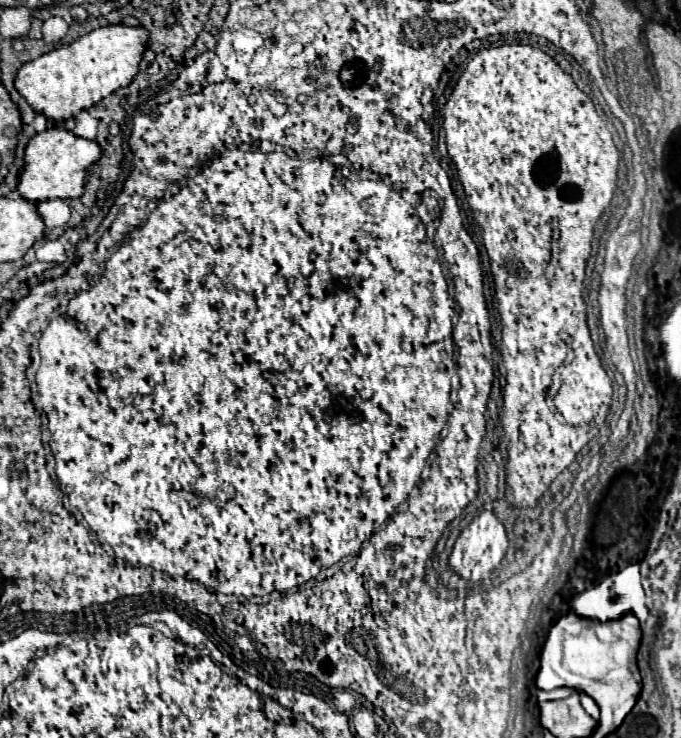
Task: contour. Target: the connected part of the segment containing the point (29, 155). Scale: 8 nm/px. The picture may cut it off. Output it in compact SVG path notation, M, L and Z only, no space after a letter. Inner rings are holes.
M46 129L28 141L24 151L24 169L18 177L16 191L20 197L32 203L48 201L48 199L76 199L84 191L86 169L94 161L100 159L100 147L96 141L88 141L72 135L66 129Z

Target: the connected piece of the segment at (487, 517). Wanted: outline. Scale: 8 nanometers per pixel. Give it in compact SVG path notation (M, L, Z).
M484 511L456 539L452 555L450 555L450 567L464 579L482 581L500 565L502 557L506 555L506 549L508 549L508 539L504 533L504 525L496 519L494 513Z

